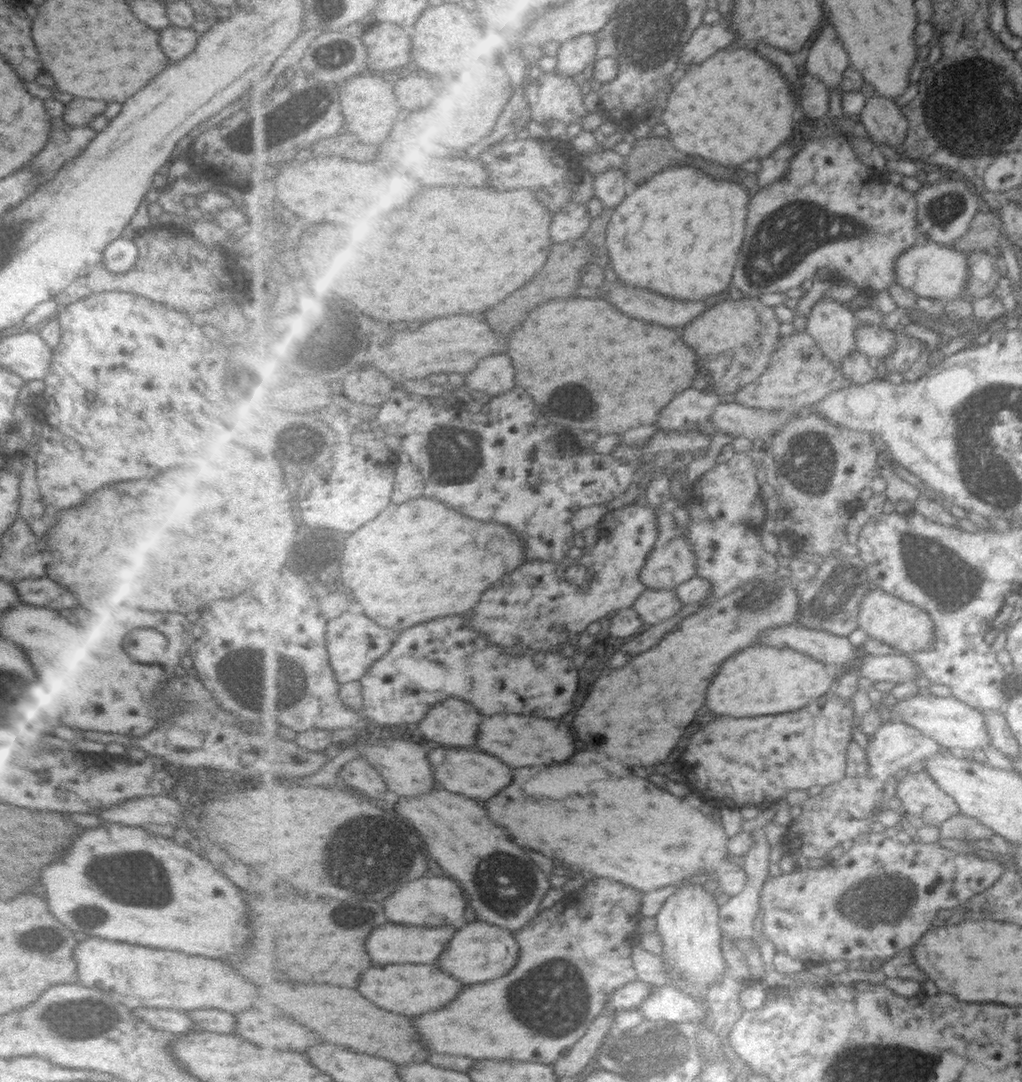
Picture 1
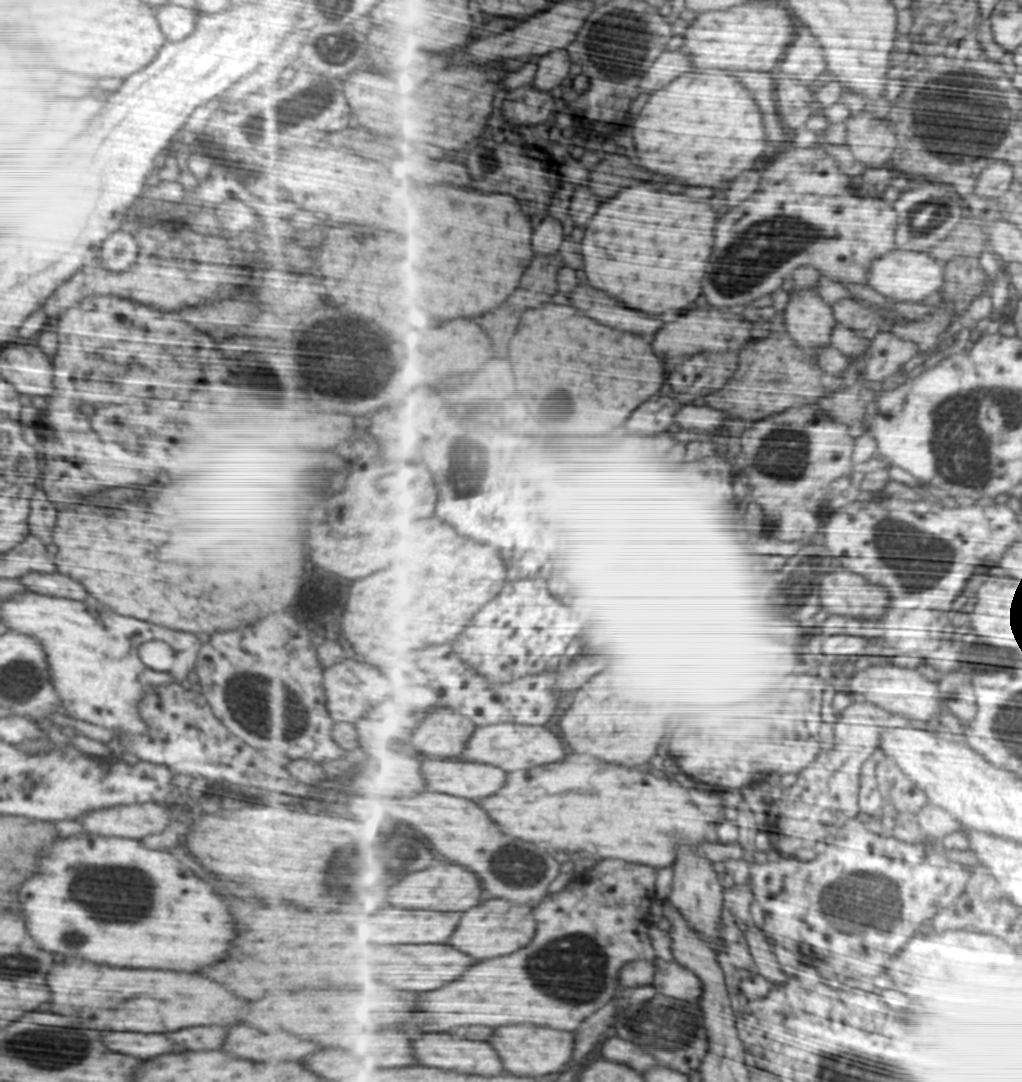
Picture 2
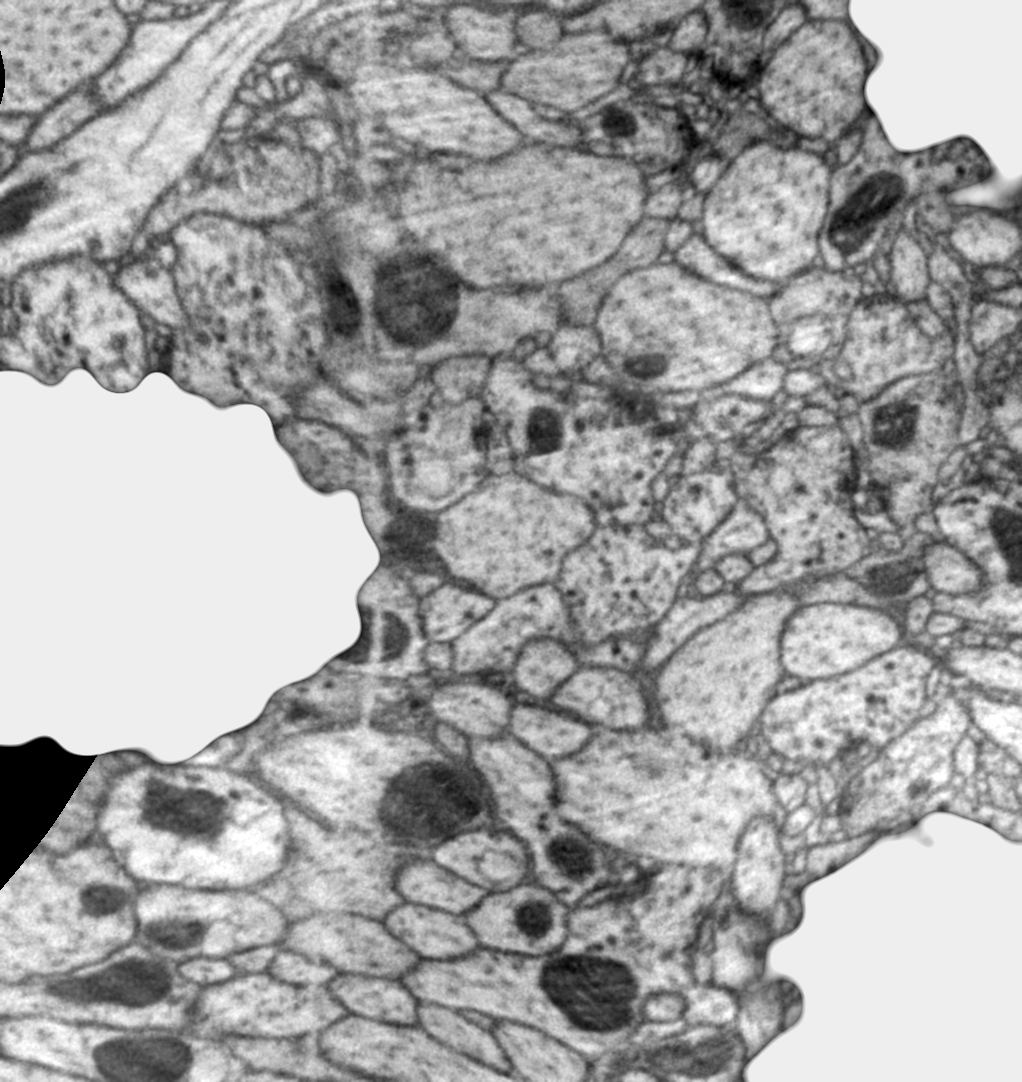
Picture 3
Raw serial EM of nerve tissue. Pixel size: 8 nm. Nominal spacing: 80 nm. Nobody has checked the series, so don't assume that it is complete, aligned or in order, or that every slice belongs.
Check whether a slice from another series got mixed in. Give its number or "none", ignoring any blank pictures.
none

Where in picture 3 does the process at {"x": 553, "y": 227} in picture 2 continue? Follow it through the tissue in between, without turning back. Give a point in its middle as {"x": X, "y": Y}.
{"x": 665, "y": 203}

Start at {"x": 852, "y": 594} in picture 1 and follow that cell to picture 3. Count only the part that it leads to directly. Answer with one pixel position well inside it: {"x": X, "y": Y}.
{"x": 899, "y": 576}

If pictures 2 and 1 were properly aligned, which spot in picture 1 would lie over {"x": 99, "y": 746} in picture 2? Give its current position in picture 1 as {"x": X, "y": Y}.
{"x": 88, "y": 743}

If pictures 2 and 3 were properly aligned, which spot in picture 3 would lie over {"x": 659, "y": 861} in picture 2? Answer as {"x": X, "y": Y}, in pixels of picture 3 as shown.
{"x": 726, "y": 864}

